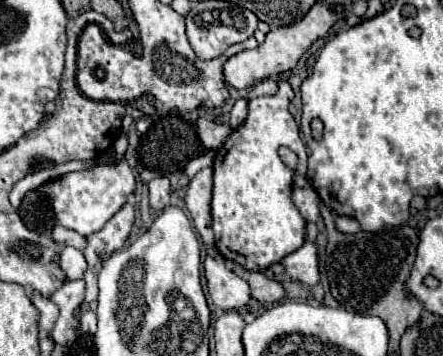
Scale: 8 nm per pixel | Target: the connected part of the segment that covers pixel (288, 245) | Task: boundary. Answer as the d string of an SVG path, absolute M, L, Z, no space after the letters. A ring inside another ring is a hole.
M277 80L279 92L275 96L259 96L249 100L249 114L245 122L231 132L229 140L217 150L213 164L213 200L211 200L211 228L215 232L215 244L221 254L247 270L265 270L267 266L279 262L283 256L295 252L305 242L305 220L293 206L289 194L293 188L293 174L307 170L305 144L299 138L299 126L289 114L289 102L293 98L293 88L287 80ZM279 146L289 146L299 156L299 166L289 170L277 156Z

